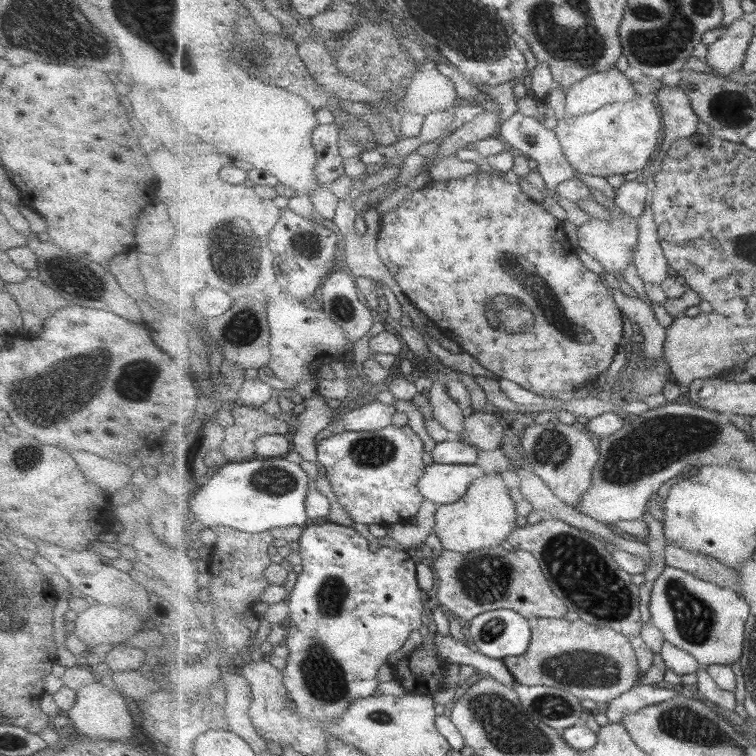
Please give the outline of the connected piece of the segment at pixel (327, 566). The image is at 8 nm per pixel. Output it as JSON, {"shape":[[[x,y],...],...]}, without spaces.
{"shape":[[[325,522],[303,529],[298,541],[302,571],[288,600],[289,630],[284,643],[290,655],[283,670],[284,684],[287,700],[299,716],[315,720],[317,724],[329,724],[355,700],[378,694],[379,668],[389,665],[389,656],[405,646],[413,630],[424,631],[421,616],[427,612],[418,583],[418,565],[407,550],[381,546],[371,552],[369,540],[351,526]]]}

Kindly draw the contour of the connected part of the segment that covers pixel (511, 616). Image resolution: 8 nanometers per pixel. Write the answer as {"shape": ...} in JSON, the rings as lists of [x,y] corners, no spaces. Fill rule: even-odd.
{"shape":[[[500,608],[477,615],[469,634],[479,653],[503,660],[525,655],[534,633],[530,619],[522,613]]]}

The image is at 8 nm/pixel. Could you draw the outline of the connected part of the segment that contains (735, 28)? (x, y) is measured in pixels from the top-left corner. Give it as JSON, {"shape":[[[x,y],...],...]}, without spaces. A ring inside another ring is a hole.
{"shape":[[[743,19],[735,20],[722,29],[719,38],[707,45],[705,62],[712,72],[731,76],[733,72],[743,71],[746,52],[755,34],[753,27]]]}

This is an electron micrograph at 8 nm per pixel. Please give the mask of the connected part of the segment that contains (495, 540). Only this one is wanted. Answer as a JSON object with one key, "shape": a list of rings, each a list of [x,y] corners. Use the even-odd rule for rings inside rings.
{"shape":[[[499,472],[495,475],[485,475],[475,480],[475,482],[471,483],[470,490],[467,491],[467,495],[461,501],[438,506],[435,515],[436,525],[433,528],[433,532],[439,538],[443,548],[463,554],[483,548],[501,546],[505,540],[508,541],[511,533],[517,528],[515,500],[511,497],[511,489],[509,489],[504,477]]]}

